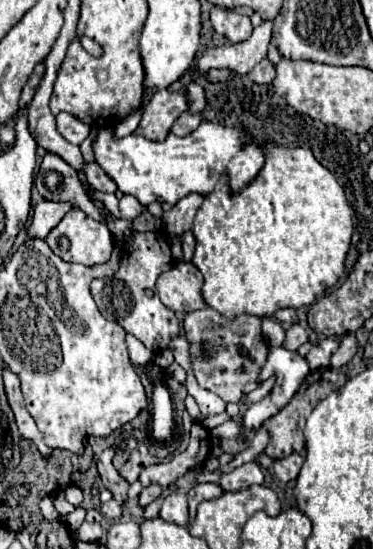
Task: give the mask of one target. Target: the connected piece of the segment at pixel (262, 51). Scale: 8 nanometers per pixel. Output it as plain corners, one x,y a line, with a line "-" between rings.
266,20
252,30
252,36
248,40
206,50
198,62
200,72
208,72
210,68
222,68
244,76
266,56
270,38
272,38
272,22

